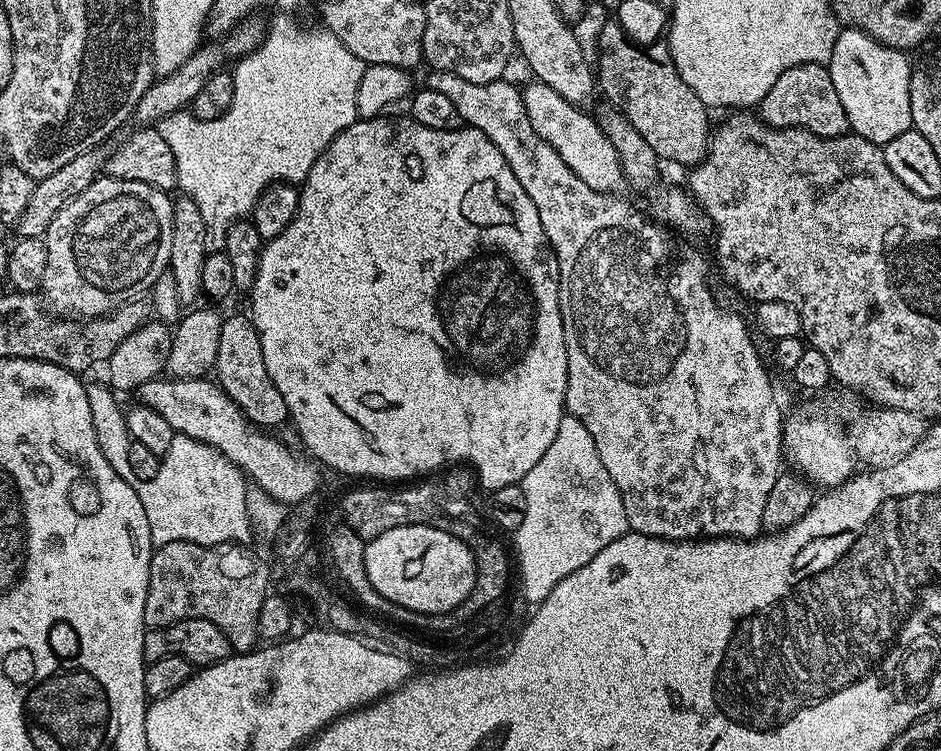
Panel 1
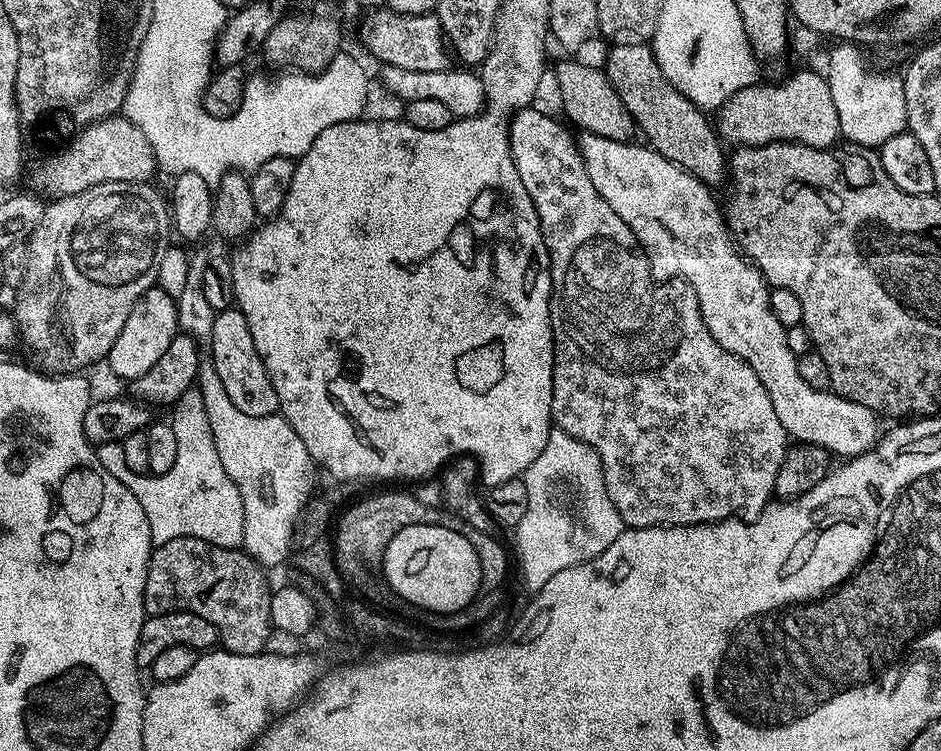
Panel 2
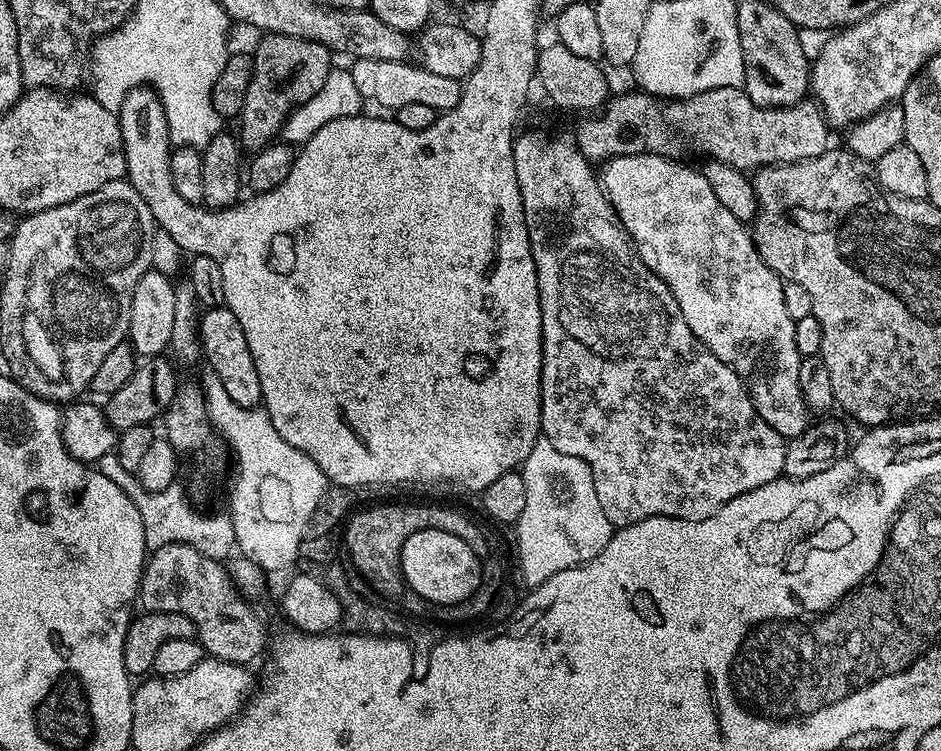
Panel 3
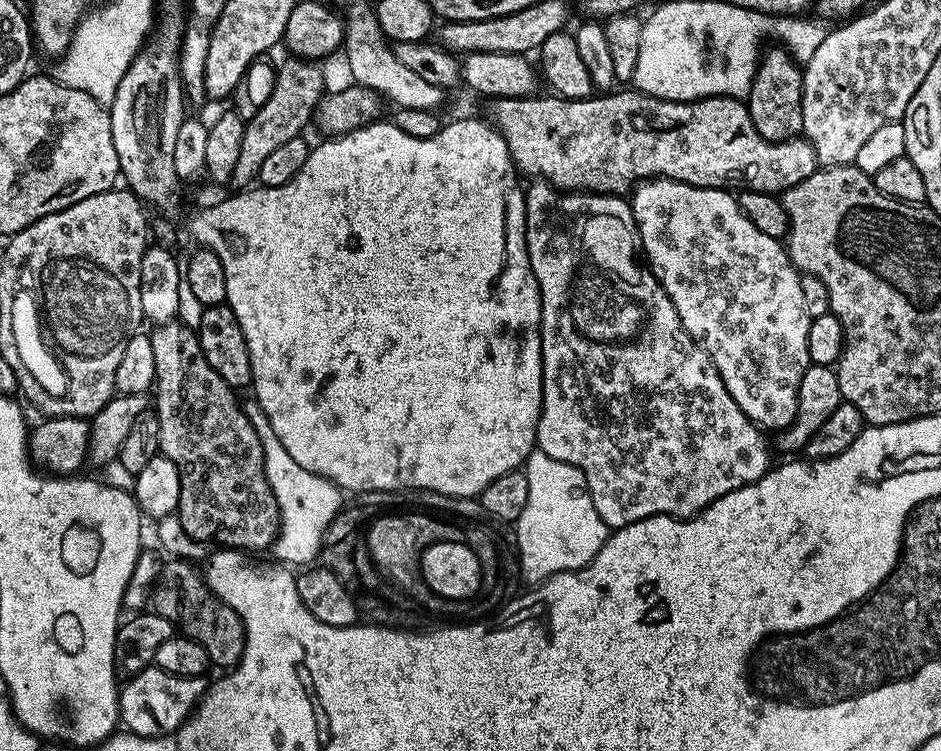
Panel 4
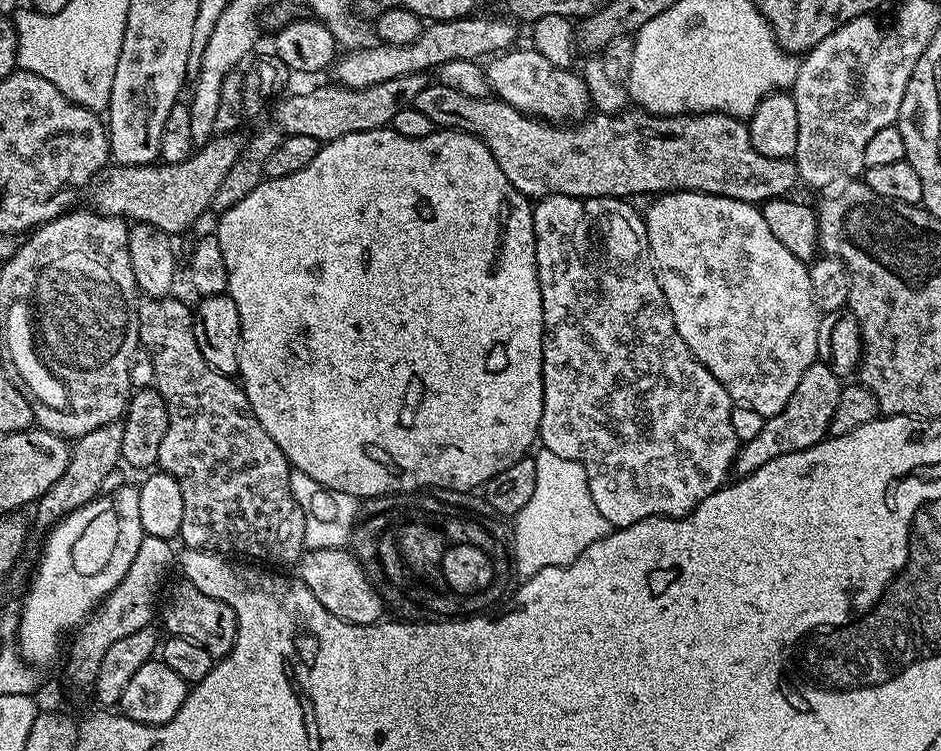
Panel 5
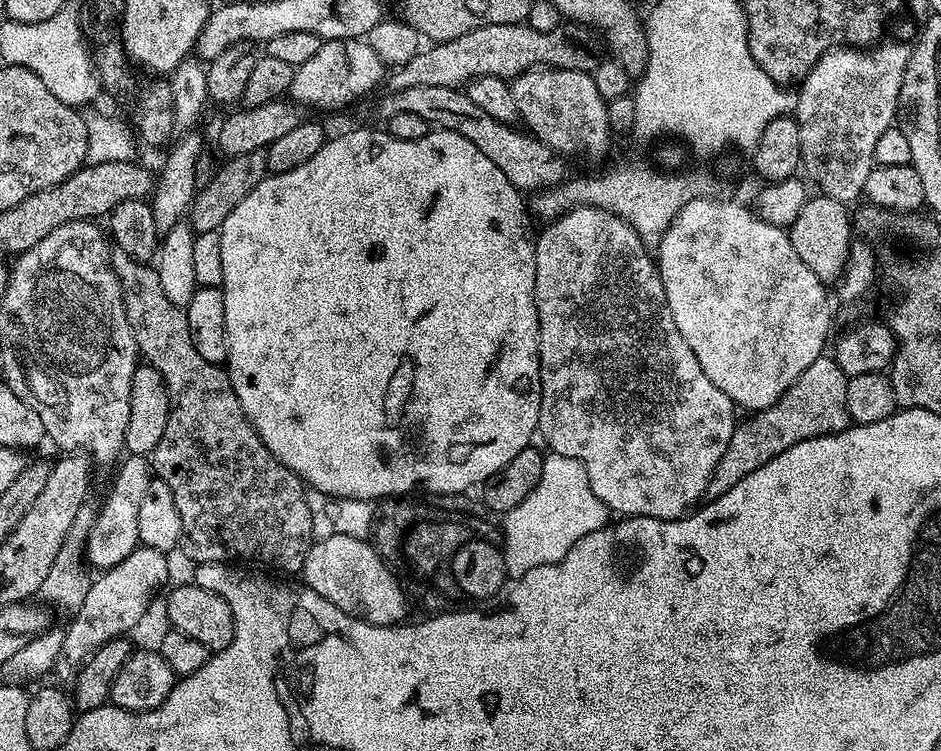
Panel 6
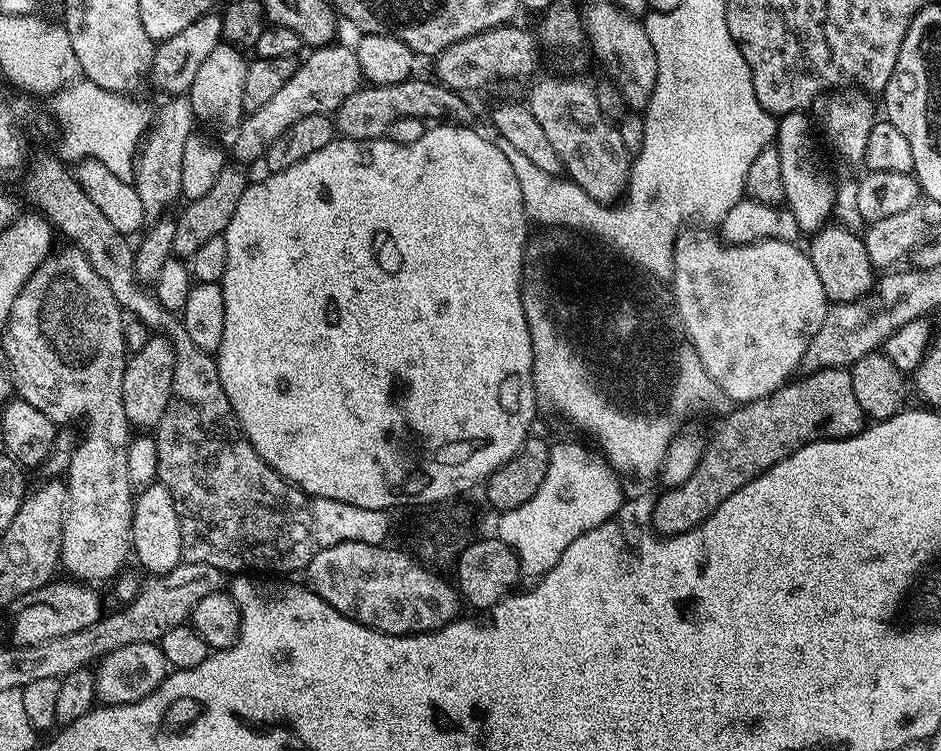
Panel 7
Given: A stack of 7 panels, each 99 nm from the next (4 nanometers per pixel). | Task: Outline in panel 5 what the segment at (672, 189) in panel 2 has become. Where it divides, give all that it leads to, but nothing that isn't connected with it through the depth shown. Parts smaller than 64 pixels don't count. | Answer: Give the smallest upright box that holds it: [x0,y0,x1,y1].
[646,192,821,418]

